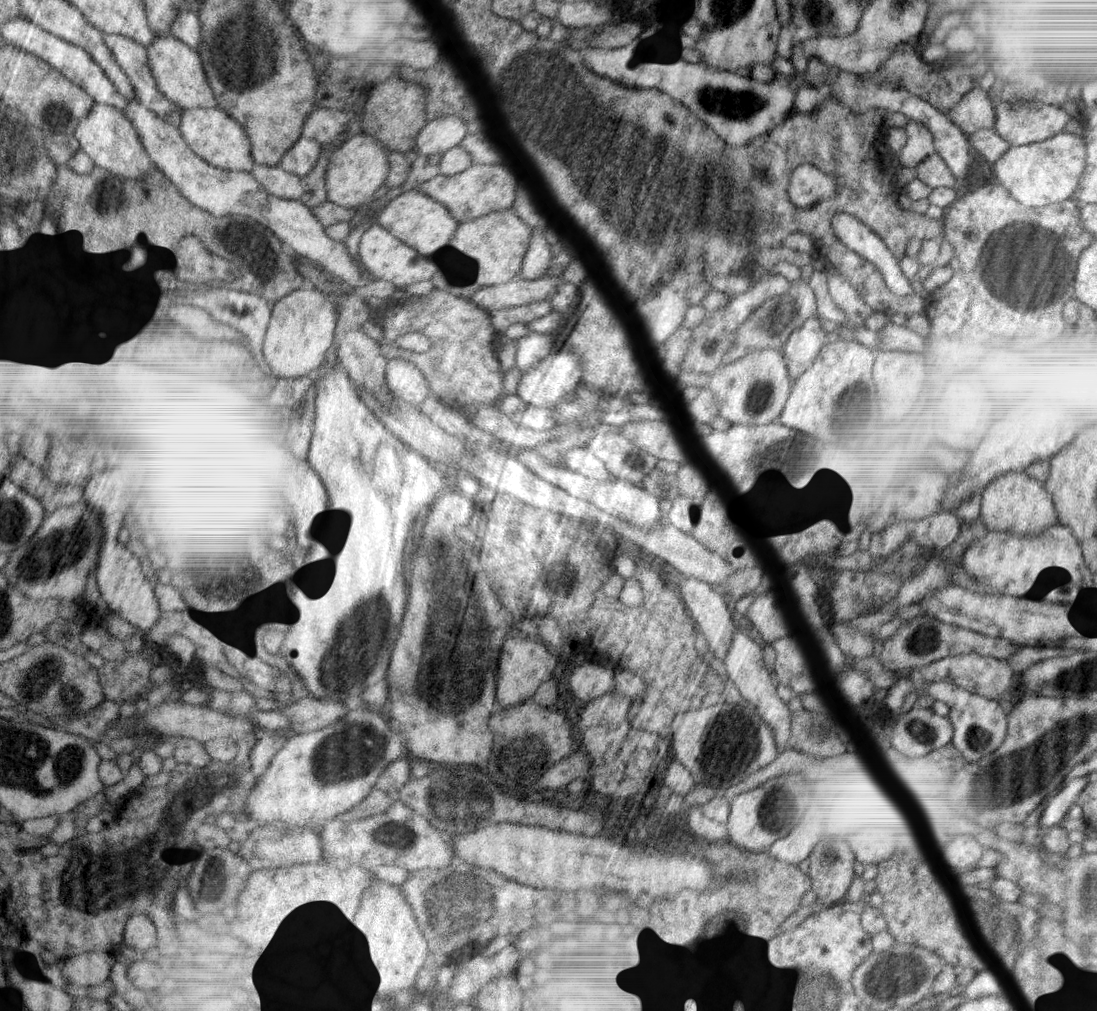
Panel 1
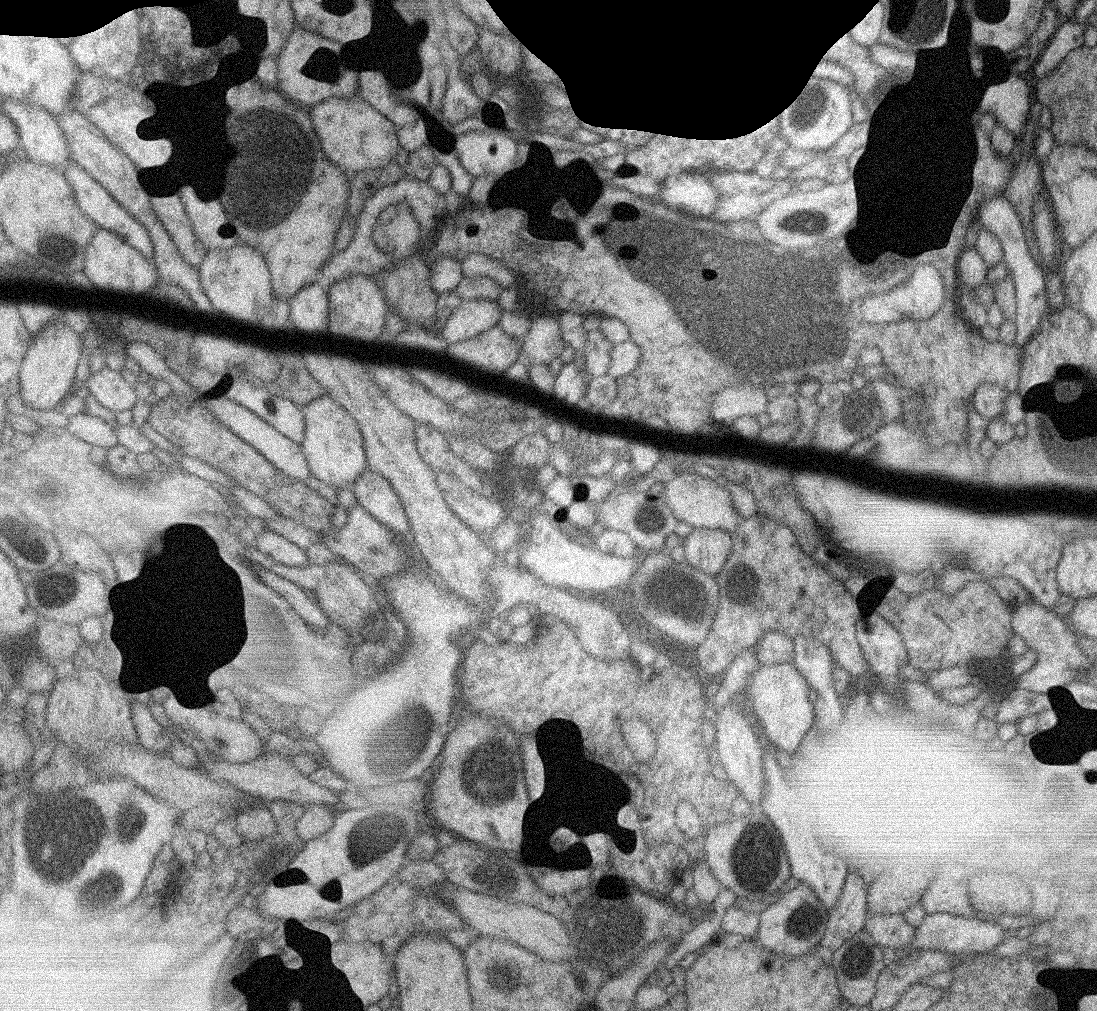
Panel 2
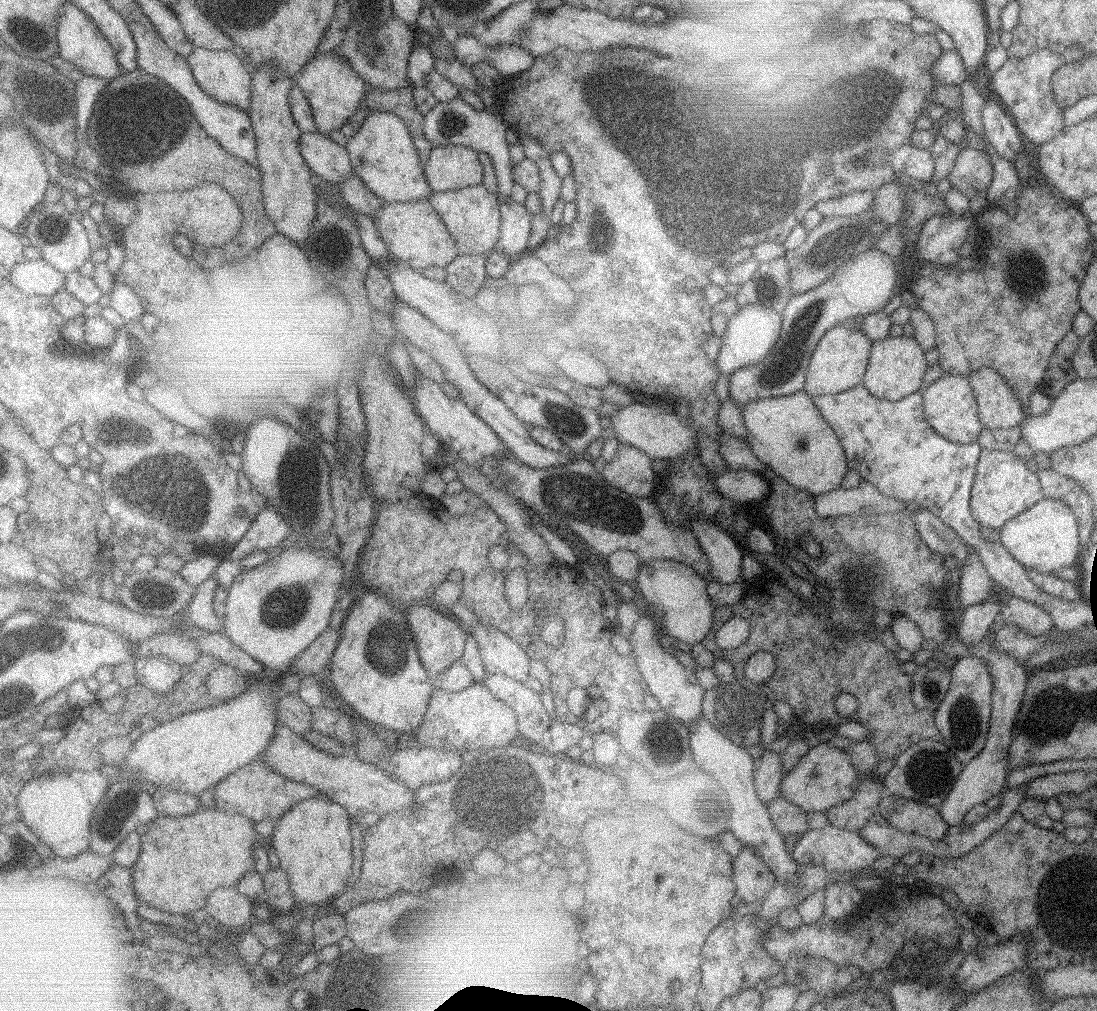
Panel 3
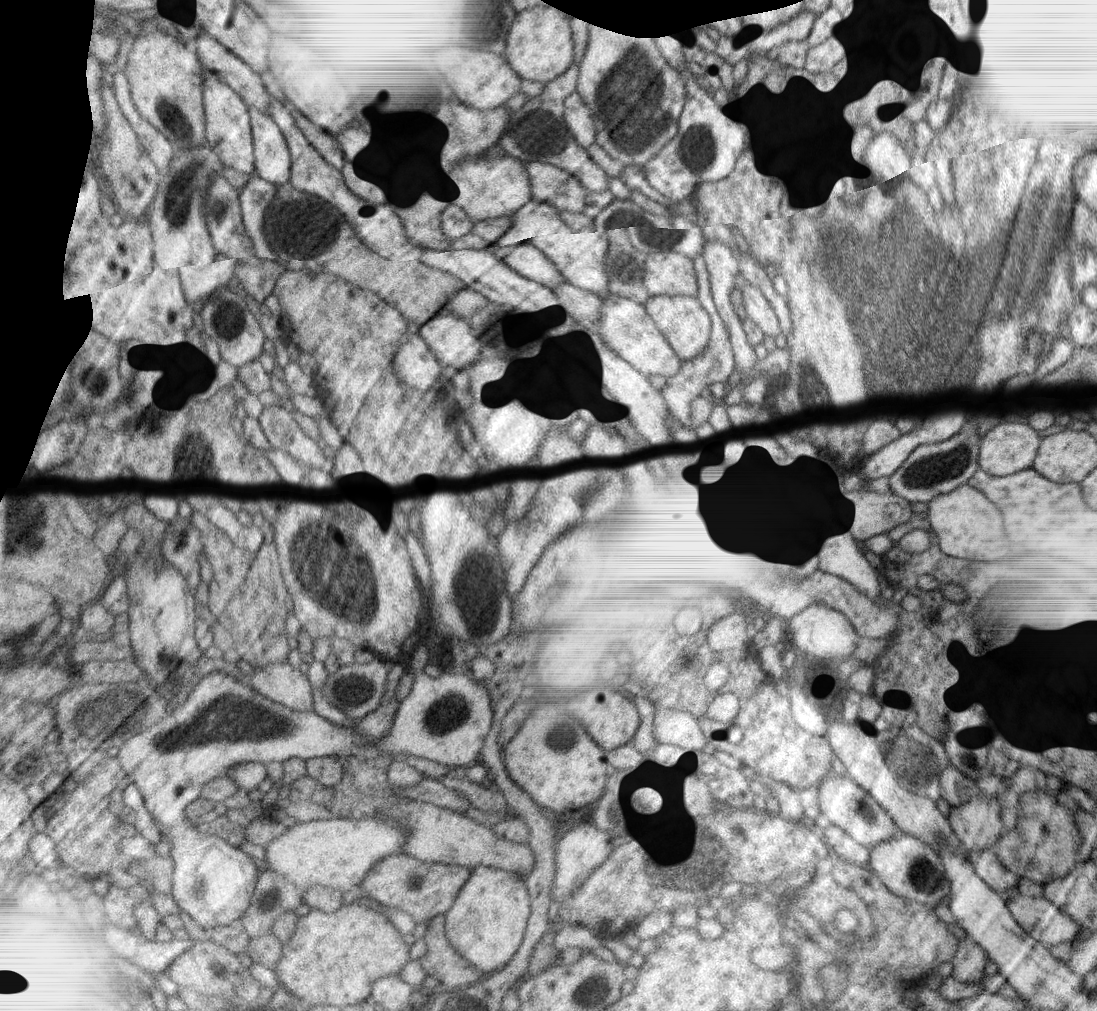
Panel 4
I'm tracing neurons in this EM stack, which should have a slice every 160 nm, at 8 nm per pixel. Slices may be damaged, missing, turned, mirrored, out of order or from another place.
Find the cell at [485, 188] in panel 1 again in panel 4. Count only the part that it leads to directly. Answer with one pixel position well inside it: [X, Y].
[671, 274]

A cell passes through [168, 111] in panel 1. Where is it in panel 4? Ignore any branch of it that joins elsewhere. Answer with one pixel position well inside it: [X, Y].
[327, 144]

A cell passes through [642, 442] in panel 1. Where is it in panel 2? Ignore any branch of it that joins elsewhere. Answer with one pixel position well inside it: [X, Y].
[702, 503]

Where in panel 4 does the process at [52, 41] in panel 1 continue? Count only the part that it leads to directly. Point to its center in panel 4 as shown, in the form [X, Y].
[274, 163]

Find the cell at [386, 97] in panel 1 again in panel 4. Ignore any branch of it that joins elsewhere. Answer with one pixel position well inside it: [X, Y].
[626, 261]

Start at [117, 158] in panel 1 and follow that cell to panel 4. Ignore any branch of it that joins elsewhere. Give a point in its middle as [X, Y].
[230, 134]

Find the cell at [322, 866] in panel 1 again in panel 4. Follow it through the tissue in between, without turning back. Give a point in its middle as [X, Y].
[331, 964]

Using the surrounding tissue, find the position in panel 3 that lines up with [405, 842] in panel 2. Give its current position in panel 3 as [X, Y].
[300, 710]

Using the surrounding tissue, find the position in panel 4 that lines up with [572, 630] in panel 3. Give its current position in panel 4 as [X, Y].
[750, 690]

